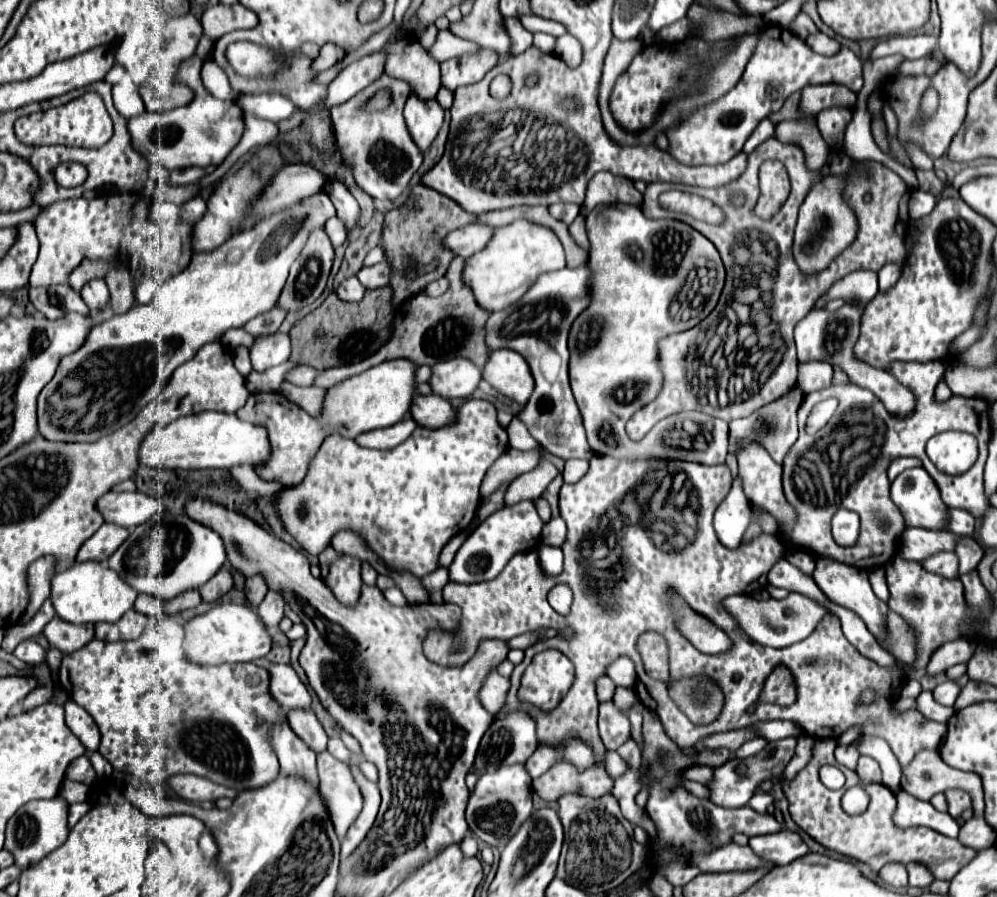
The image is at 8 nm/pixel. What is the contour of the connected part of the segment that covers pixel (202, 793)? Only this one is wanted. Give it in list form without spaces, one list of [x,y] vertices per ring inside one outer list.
[[[192,774],[172,776],[168,780],[168,786],[174,790],[176,796],[180,796],[184,800],[190,800],[190,802],[214,802],[222,796],[226,796],[226,798],[236,796],[236,790],[228,790],[226,786],[214,784],[208,778],[192,776]]]

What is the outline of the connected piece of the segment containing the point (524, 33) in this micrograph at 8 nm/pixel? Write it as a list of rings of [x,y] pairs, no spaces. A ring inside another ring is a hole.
[[[508,18],[506,30],[508,30],[508,36],[510,36],[508,56],[516,56],[516,54],[520,54],[520,52],[524,52],[526,48],[532,46],[532,34],[520,24],[518,18]]]

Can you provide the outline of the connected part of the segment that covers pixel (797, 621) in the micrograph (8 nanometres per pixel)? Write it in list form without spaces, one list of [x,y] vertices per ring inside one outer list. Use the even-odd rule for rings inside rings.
[[[788,594],[784,600],[756,600],[752,596],[728,596],[722,600],[722,606],[736,624],[758,644],[772,646],[772,648],[784,648],[790,646],[802,638],[806,638],[814,628],[816,622],[826,614],[822,606],[816,606],[816,602],[804,598],[802,594]]]

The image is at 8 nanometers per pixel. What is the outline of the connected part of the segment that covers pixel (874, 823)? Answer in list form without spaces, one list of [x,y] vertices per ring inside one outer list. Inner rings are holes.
[[[816,738],[814,746],[812,746],[810,762],[792,780],[786,780],[784,776],[780,776],[782,792],[784,792],[784,796],[790,804],[792,820],[808,836],[812,836],[818,844],[822,844],[824,848],[834,850],[838,854],[866,862],[874,870],[880,870],[886,862],[902,862],[902,864],[922,862],[932,870],[934,878],[940,878],[940,880],[952,880],[958,874],[958,870],[962,866],[966,866],[970,862],[970,858],[974,858],[974,854],[978,854],[978,850],[962,846],[958,840],[946,838],[946,836],[932,832],[930,828],[924,828],[924,826],[914,828],[912,832],[892,832],[892,810],[896,808],[896,796],[884,784],[862,784],[854,770],[848,770],[846,766],[838,764],[836,758],[834,758],[836,742],[838,742],[836,738]],[[824,764],[832,764],[846,774],[846,786],[844,788],[828,790],[820,782],[818,768],[824,766]],[[852,786],[862,786],[866,790],[866,794],[870,796],[868,810],[858,814],[858,816],[846,814],[840,806],[842,794]]]

